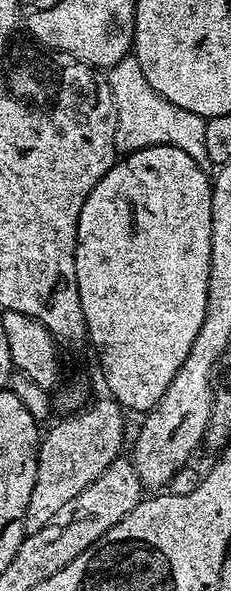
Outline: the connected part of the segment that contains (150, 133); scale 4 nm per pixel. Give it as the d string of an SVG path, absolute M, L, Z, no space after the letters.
M134 54L126 55L117 65L109 68L105 81L113 93L113 105L117 113L117 129L115 130L115 150L119 153L140 151L146 147L176 147L181 153L189 153L193 161L204 169L212 166L209 153L205 150L205 125L207 120L197 113L189 113L189 109L181 109L181 105L173 105L149 81L145 81L145 73L141 73L141 65Z

